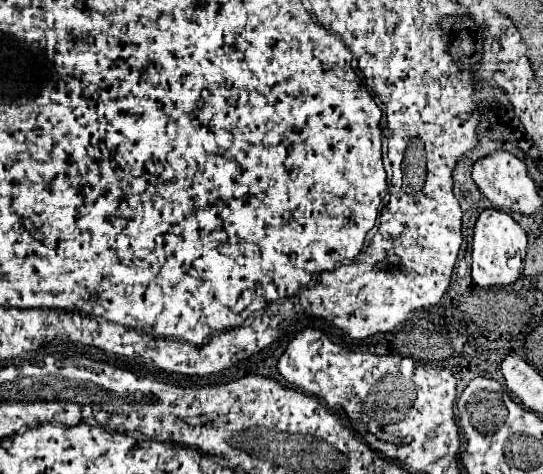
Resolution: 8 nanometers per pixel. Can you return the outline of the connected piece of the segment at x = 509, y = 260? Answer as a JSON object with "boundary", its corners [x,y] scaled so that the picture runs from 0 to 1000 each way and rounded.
{"boundary":[[[891,443],[880,456],[869,515],[869,586],[888,608],[932,603],[961,582],[961,553],[969,540],[969,489],[932,447]]]}

